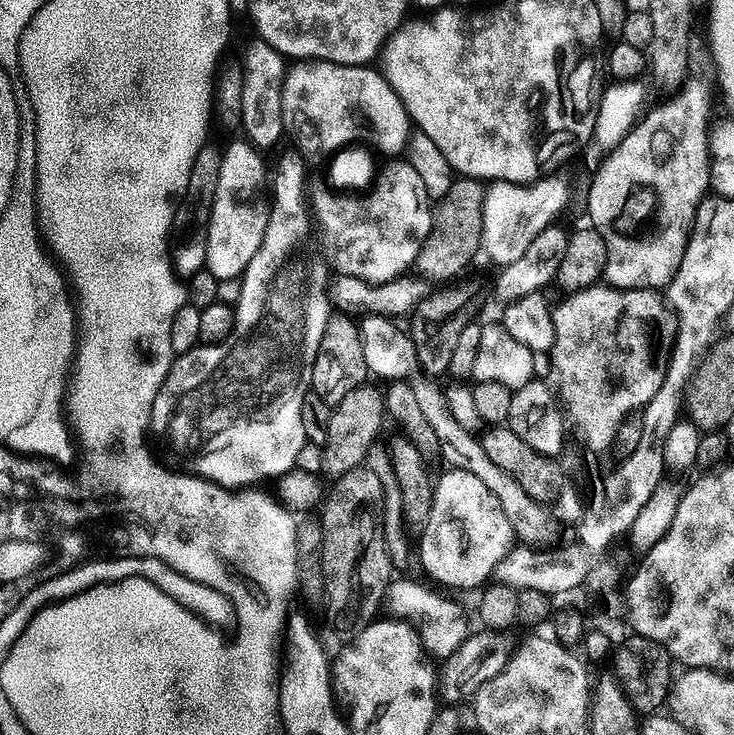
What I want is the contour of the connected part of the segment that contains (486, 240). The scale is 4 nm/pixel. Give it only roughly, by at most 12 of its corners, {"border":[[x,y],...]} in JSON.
{"border":[[489,183],[483,255],[503,266],[568,204],[568,184]]}

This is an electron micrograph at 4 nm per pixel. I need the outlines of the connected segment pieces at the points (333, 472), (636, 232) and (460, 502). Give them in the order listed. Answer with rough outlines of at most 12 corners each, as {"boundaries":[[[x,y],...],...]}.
{"boundaries":[[[360,385],[333,407],[322,446],[334,482],[367,459],[385,397]],[[691,75],[591,173],[614,288],[667,289],[710,188]],[[449,467],[420,562],[454,590],[489,583],[514,547],[502,502]]]}

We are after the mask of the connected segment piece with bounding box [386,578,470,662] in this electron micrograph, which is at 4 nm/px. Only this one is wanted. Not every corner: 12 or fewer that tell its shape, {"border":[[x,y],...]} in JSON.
{"border":[[393,579],[386,604],[442,662],[470,634],[453,597]]}

